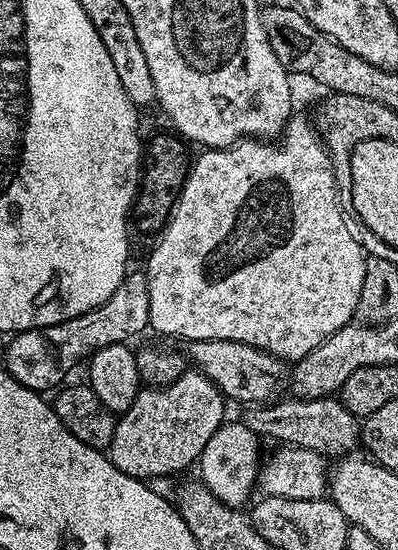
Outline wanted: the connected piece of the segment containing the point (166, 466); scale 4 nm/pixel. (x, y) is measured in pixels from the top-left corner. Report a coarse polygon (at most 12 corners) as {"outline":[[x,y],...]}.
{"outline":[[195,368],[140,389],[109,451],[144,480],[194,467],[225,421]]}

